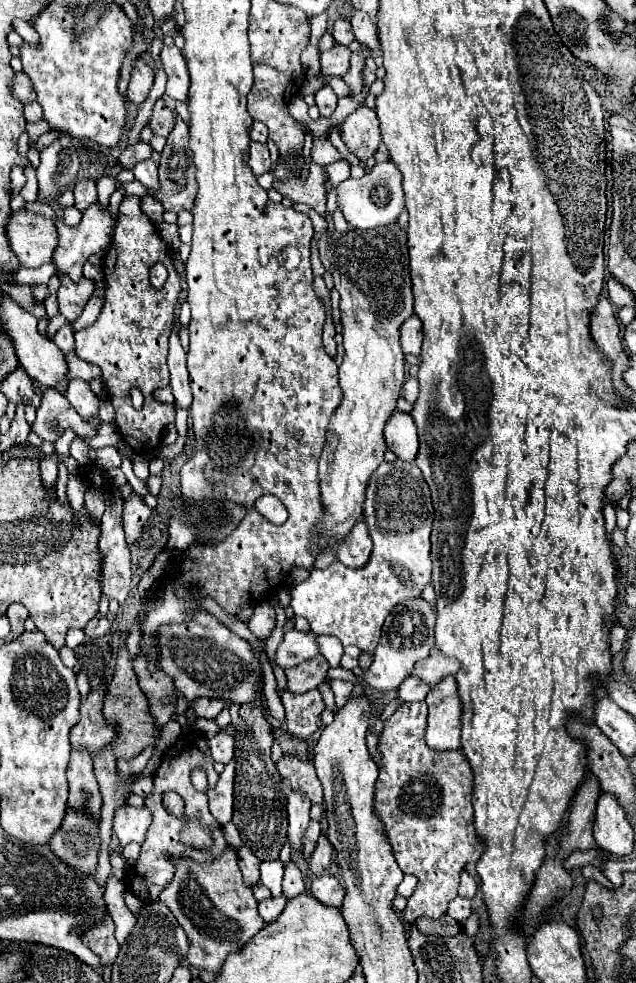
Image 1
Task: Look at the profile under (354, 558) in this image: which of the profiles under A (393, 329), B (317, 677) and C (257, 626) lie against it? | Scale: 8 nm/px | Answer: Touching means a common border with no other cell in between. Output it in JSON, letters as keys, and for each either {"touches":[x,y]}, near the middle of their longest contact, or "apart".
{"A":{"touches":[348,532]},"B":"apart","C":"apart"}

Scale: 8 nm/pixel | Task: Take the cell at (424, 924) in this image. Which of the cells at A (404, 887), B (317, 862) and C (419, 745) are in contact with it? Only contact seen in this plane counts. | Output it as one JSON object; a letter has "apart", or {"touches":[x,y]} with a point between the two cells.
{"A":"apart","B":"apart","C":{"touches":[430,917]}}

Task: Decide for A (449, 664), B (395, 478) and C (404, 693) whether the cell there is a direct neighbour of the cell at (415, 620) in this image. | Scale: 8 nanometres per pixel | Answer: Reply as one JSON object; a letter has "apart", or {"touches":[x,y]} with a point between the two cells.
{"A":{"touches":[421,659]},"B":{"touches":[388,616]},"C":{"touches":[403,681]}}

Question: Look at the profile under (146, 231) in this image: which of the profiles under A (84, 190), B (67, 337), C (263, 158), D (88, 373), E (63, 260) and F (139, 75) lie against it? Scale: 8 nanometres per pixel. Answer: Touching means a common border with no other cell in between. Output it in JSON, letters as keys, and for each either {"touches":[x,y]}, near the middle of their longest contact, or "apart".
{"A":"apart","B":{"touches":[74,340]},"C":"apart","D":{"touches":[88,362]},"E":{"touches":[111,237]},"F":"apart"}

